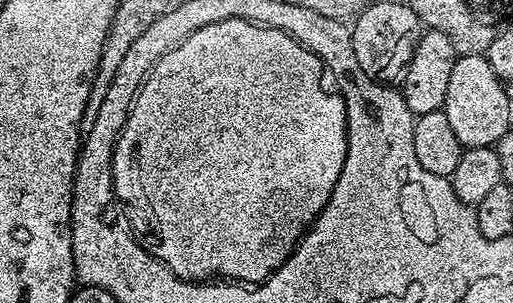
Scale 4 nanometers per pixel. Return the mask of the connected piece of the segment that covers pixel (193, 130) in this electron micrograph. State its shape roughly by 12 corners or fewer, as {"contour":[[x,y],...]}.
{"contour":[[229,19],[146,74],[114,193],[191,281],[263,283],[328,205],[346,104]]}

